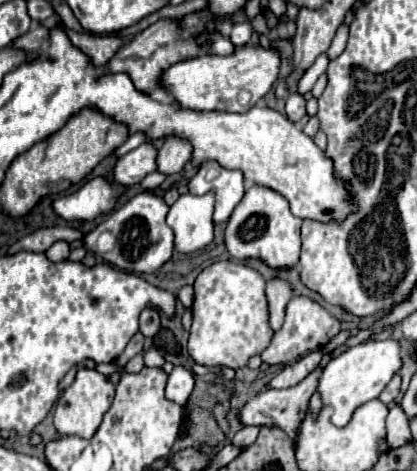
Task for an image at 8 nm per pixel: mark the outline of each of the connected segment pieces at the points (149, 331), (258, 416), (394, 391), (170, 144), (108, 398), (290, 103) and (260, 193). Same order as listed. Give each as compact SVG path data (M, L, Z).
M146 307L140 315L140 333L144 337L154 337L160 329L160 311L154 307Z
M316 367L304 381L300 381L298 385L290 387L290 389L282 389L282 391L276 391L276 389L270 389L270 391L264 391L264 393L258 393L256 397L252 397L238 413L238 419L242 425L256 425L256 427L264 427L264 425L274 425L274 427L280 427L284 429L292 439L296 437L296 429L298 429L298 423L302 421L304 417L304 411L310 403L310 397L312 393L316 391L318 387L318 381L320 381L320 375L322 375L322 367Z
M394 375L392 381L380 393L380 401L382 403L392 403L398 397L398 393L400 393L400 375Z
M168 137L158 151L158 171L174 175L184 169L192 157L192 145L180 137Z
M80 369L74 383L62 393L58 399L56 411L54 411L54 427L60 435L78 435L84 439L90 439L98 425L102 423L104 413L110 409L114 399L114 385L108 381L108 377L100 375L94 369Z
M290 93L286 99L286 115L292 123L298 123L306 115L306 99L300 93Z
M252 185L228 219L226 247L228 253L238 261L256 257L270 267L292 267L300 257L300 227L302 219L290 213L290 205L280 193L270 187Z

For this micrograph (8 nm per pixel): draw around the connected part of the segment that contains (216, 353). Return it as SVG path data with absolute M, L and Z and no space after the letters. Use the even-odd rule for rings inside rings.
M216 261L208 265L194 281L192 327L188 337L188 355L194 363L204 367L246 367L250 357L260 355L272 341L272 327L268 323L264 277L234 261Z

